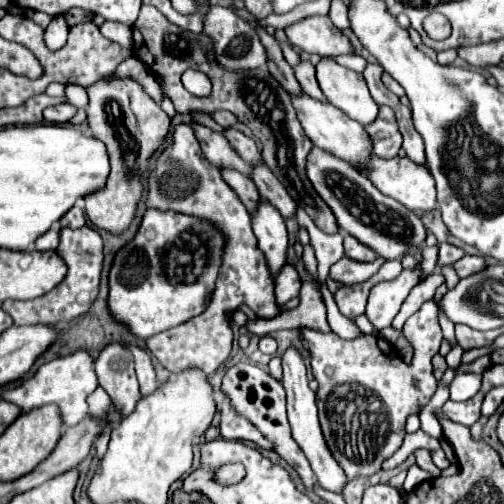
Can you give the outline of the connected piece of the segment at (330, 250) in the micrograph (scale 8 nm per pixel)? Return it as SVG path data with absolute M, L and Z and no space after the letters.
M299 207L296 216L298 224L304 226L310 234L310 246L316 252L316 260L318 260L318 274L320 274L320 282L324 284L324 276L328 274L330 266L334 262L338 262L344 252L342 252L342 234L324 234L322 230L318 230L312 222L312 218L306 214L303 208Z

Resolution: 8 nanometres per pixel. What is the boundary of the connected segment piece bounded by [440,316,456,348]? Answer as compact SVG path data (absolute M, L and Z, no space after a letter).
M440 316L440 326L442 326L442 334L444 334L444 340L450 342L450 346L454 348L456 346L456 338L454 338L454 324L450 320L446 320L446 316Z

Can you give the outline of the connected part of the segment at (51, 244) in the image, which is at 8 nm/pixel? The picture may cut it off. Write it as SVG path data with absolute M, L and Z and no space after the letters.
M56 224L54 228L50 228L50 232L46 232L44 236L40 236L36 240L36 248L38 250L56 250L60 244L60 224Z

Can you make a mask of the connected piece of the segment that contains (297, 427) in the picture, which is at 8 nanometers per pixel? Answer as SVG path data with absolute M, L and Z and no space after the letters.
M290 346L286 350L286 354L282 356L282 368L284 368L282 384L284 384L286 396L288 396L288 422L290 422L290 428L292 428L292 438L296 440L300 450L310 460L312 470L314 470L316 480L318 480L318 486L328 490L328 492L342 494L342 490L346 486L346 474L338 466L338 462L334 460L334 456L330 454L330 450L328 450L328 446L324 442L324 436L322 436L322 430L320 430L320 424L318 424L318 414L316 414L316 396L314 396L314 392L308 386L304 358L294 346Z

